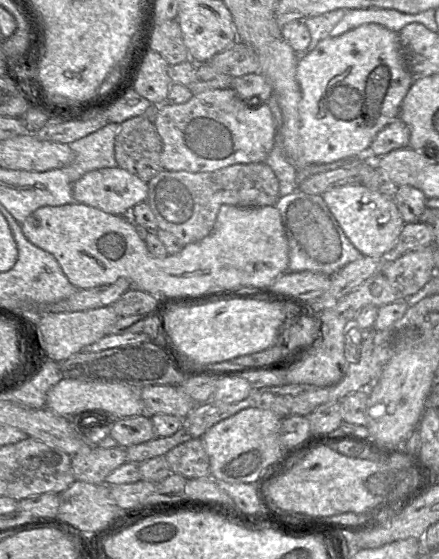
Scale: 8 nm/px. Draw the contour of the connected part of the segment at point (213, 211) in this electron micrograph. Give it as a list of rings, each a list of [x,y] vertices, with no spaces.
[[[249,163],[211,172],[161,171],[148,182],[146,202],[156,217],[158,228],[172,233],[186,245],[210,234],[222,205],[275,206],[279,197],[279,182],[273,170],[266,163]]]

